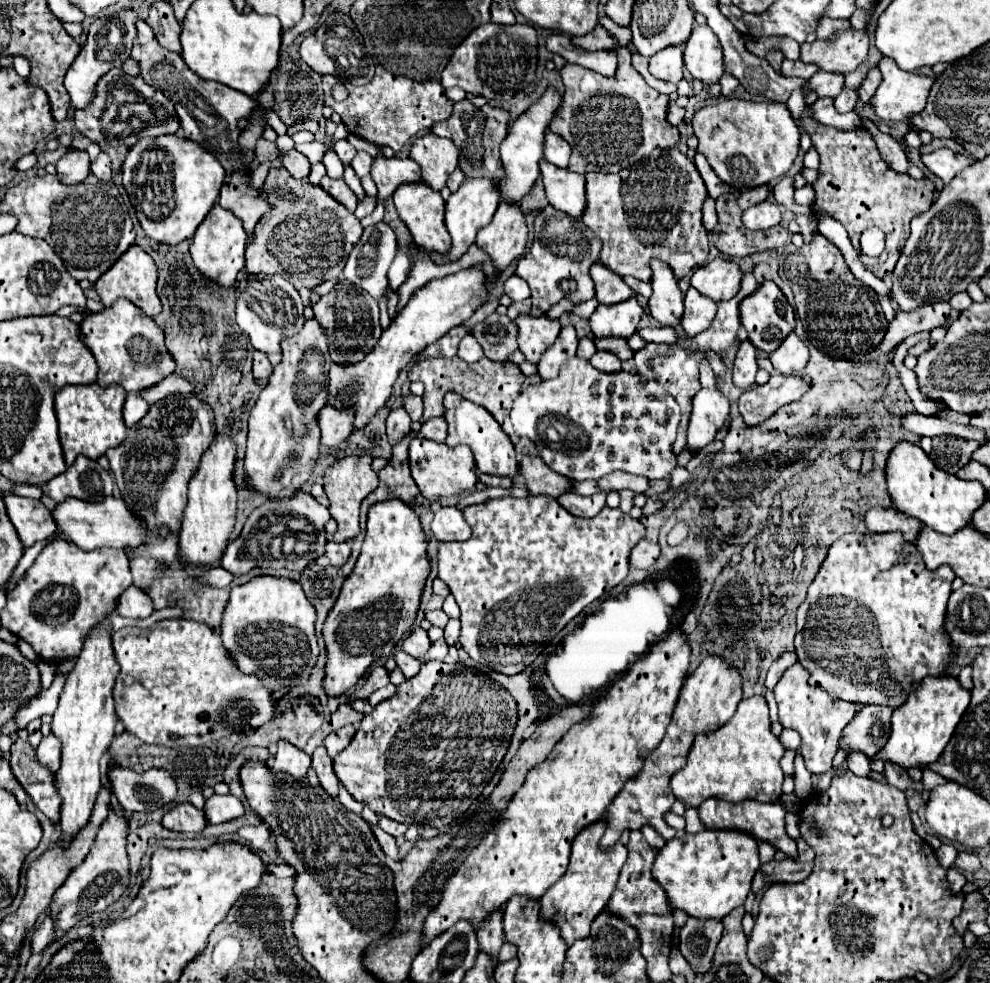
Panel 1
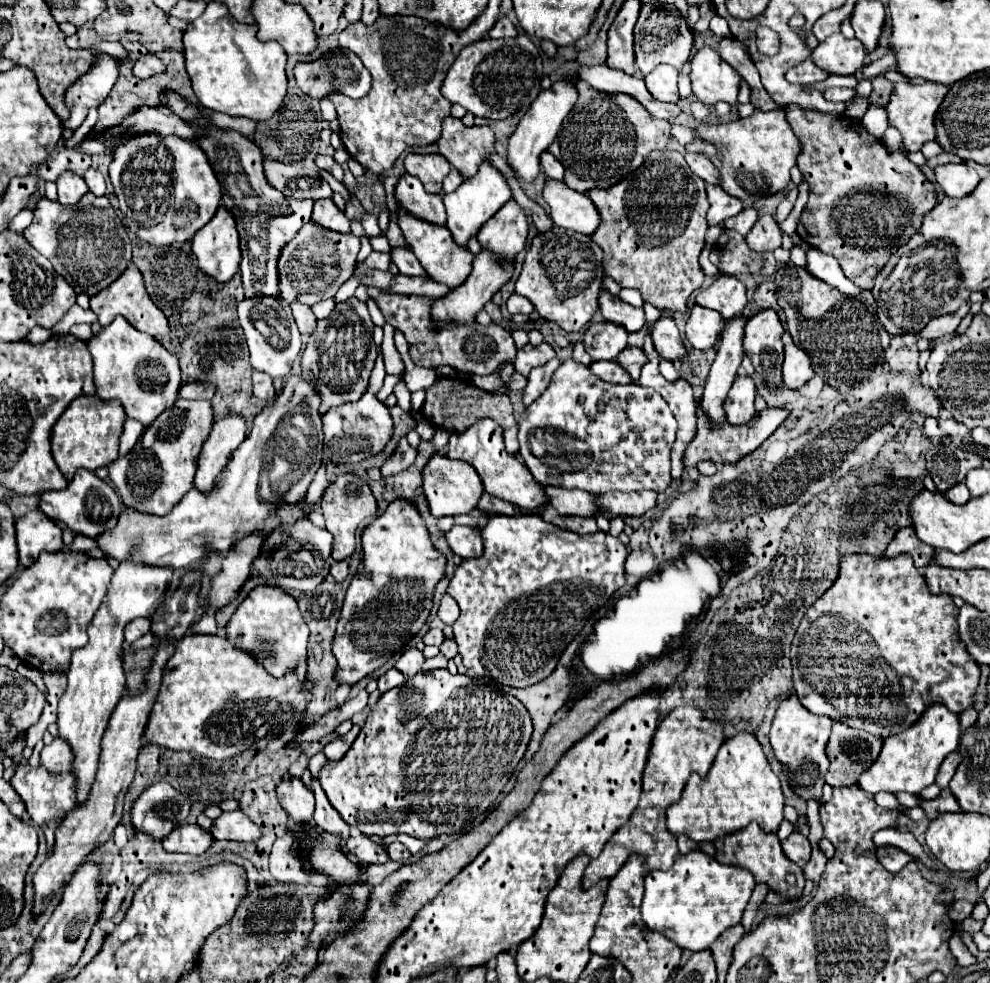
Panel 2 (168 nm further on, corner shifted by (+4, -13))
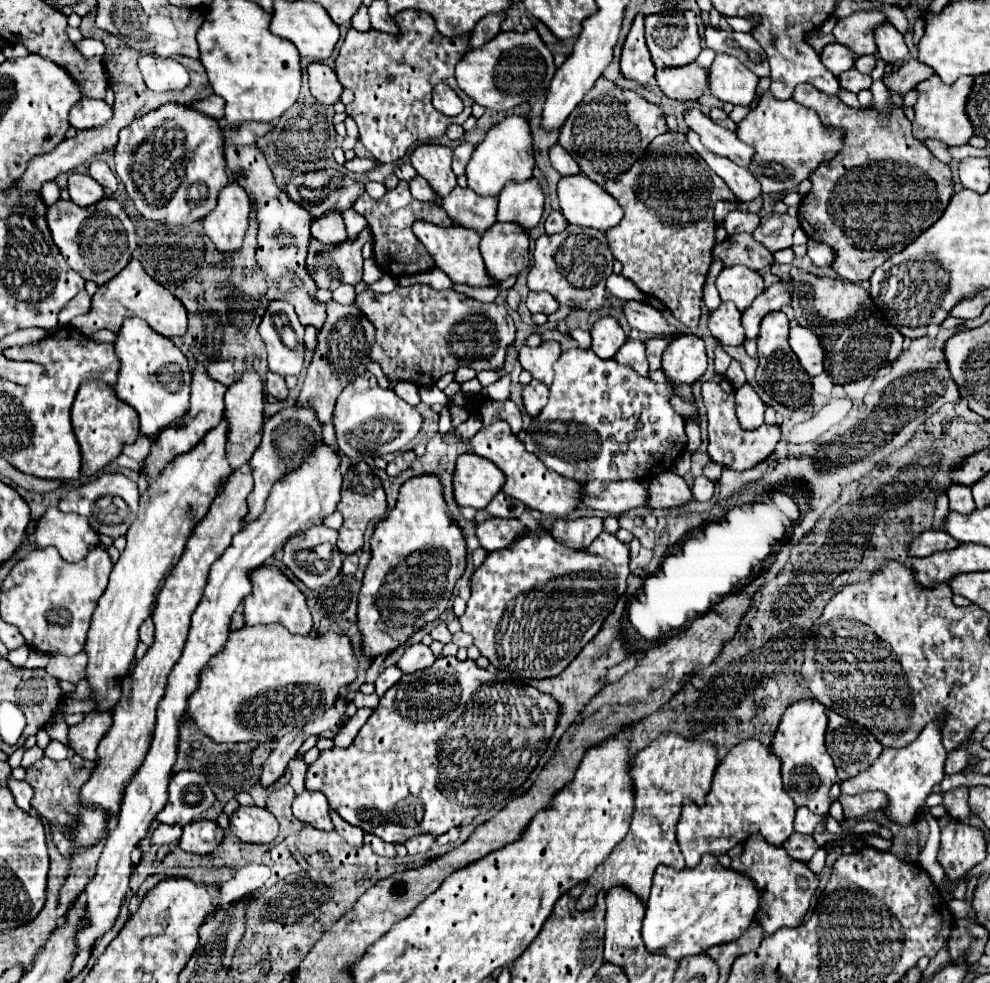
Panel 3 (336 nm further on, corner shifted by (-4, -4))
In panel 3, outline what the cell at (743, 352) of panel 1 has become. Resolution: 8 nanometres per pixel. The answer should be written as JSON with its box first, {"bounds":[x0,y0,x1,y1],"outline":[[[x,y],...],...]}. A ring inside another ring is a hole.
{"bounds":[736,382,764,430],"outline":[[[746,382],[736,390],[736,416],[746,430],[754,430],[764,424],[764,402],[756,390]]]}

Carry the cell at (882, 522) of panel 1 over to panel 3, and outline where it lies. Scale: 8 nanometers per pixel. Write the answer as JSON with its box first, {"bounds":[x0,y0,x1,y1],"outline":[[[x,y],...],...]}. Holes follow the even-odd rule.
{"bounds":[908,530,960,558],"outline":[[[924,530],[920,532],[914,542],[910,542],[908,546],[908,552],[910,556],[914,558],[924,558],[924,556],[930,556],[938,550],[952,550],[956,548],[960,542],[958,540],[952,540],[952,536],[948,536],[946,532],[942,530]]]}

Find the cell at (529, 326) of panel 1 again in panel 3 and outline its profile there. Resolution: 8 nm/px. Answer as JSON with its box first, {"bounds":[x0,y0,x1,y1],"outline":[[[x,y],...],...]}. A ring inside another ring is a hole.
{"bounds":[520,342,562,384],"outline":[[[542,342],[538,348],[522,346],[520,348],[520,364],[534,378],[550,384],[554,378],[554,362],[560,358],[562,350],[558,342]]]}

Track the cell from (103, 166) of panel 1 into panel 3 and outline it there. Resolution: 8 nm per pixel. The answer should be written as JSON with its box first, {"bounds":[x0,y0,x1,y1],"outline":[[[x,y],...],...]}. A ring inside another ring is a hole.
{"bounds":[90,160,118,194],"outline":[[[94,160],[94,162],[90,164],[90,170],[92,170],[92,178],[94,178],[98,184],[102,184],[102,188],[106,190],[106,194],[112,194],[112,192],[116,190],[118,182],[116,182],[116,178],[114,178],[114,174],[112,174],[112,170],[108,168],[106,162]]]}

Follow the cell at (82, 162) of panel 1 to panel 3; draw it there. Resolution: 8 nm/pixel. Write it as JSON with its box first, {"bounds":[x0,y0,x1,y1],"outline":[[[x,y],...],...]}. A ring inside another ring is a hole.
{"bounds":[68,172,104,206],"outline":[[[72,172],[68,176],[68,192],[72,202],[80,206],[96,204],[96,200],[104,198],[104,190],[94,178],[88,174],[78,174],[78,172]]]}

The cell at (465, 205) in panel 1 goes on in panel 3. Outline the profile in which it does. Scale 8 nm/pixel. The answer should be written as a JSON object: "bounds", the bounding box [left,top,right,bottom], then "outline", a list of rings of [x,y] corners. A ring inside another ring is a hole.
{"bounds":[468,108,534,198],"outline":[[[528,108],[522,114],[512,114],[504,122],[496,124],[488,130],[482,144],[476,146],[468,166],[468,188],[474,190],[478,196],[496,198],[500,190],[506,186],[506,182],[520,182],[532,178],[534,172],[534,156],[532,156],[532,134],[528,128]]]}

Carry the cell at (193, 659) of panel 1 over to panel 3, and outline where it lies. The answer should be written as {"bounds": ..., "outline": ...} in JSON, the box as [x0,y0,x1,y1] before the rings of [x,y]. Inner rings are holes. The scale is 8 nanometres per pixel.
{"bounds":[184,624,356,742],"outline":[[[280,624],[244,626],[228,634],[224,648],[214,654],[200,672],[200,684],[192,692],[184,716],[192,720],[202,734],[216,742],[268,742],[282,738],[296,726],[324,714],[324,710],[334,706],[338,690],[350,684],[354,678],[356,660],[346,636],[336,636],[334,632],[324,636],[300,636],[288,632]]]}

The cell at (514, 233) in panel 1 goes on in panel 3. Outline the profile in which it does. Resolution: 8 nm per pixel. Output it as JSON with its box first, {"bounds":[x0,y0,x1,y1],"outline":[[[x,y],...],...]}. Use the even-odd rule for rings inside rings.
{"bounds":[498,178,544,232],"outline":[[[534,178],[520,184],[506,184],[498,196],[498,222],[514,222],[528,232],[540,222],[542,212],[544,192]]]}

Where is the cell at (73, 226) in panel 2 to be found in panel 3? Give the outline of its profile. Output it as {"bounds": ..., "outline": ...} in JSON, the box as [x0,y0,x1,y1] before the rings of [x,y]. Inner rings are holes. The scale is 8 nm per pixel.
{"bounds":[46,198,136,286],"outline":[[[102,198],[92,206],[78,206],[72,200],[58,200],[48,206],[46,222],[54,244],[60,248],[60,254],[84,280],[92,280],[98,286],[112,280],[132,258],[136,244],[136,228],[126,216],[122,204],[116,198]]]}

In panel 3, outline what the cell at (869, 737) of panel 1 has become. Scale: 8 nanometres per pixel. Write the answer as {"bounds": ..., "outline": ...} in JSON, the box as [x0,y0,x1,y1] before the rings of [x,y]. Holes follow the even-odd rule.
{"bounds":[826,710,882,782],"outline":[[[832,710],[828,712],[828,720],[826,750],[836,764],[838,780],[842,782],[868,770],[876,756],[880,756],[882,744],[868,732],[868,728]]]}

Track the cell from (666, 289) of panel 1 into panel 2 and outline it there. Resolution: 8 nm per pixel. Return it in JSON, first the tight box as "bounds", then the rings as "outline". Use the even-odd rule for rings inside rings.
{"bounds":[652,315,688,361],"outline":[[[662,315],[656,321],[654,331],[652,331],[652,341],[658,355],[666,361],[682,361],[688,355],[688,349],[684,347],[684,341],[672,317]]]}

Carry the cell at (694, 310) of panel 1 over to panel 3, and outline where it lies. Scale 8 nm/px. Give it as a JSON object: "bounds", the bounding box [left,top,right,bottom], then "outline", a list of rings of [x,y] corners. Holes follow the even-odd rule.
{"bounds":[708,302,744,346],"outline":[[[722,302],[714,312],[708,316],[708,330],[710,334],[720,340],[720,344],[738,346],[744,342],[744,328],[740,324],[740,312],[734,304]]]}

